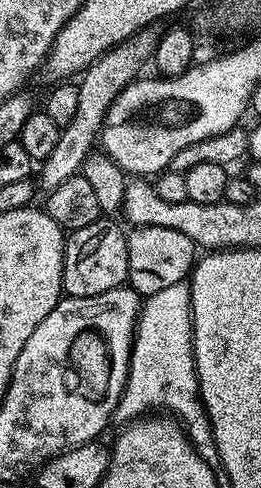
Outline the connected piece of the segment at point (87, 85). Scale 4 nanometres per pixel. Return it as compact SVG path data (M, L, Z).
M146 27L138 33L134 33L131 37L126 38L120 44L112 47L109 52L104 53L97 58L87 70L82 71L77 79L79 102L76 103L76 116L72 116L72 124L62 127L60 132L60 141L56 144L52 156L48 156L40 164L40 174L42 170L42 186L43 191L49 192L57 188L60 184L64 184L64 180L68 180L71 176L81 171L85 160L95 149L96 143L99 141L102 133L102 125L106 119L108 108L112 108L112 104L116 100L116 96L120 96L120 92L124 92L124 88L128 83L135 81L143 73L142 65L147 64L153 59L156 46L160 37L159 31L153 27Z

